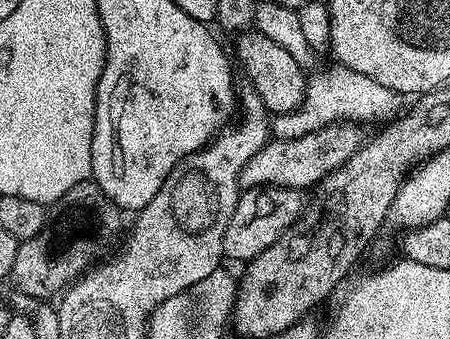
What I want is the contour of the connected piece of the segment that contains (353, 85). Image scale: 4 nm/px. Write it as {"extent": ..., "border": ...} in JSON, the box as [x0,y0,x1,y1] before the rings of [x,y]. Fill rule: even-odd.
{"extent":[273,65,401,139],"border":[[[334,65],[328,71],[312,74],[307,80],[307,92],[303,98],[303,106],[287,115],[276,115],[273,119],[273,131],[284,139],[296,139],[310,131],[328,127],[331,123],[354,121],[363,125],[366,119],[383,119],[386,115],[394,116],[401,103],[400,96],[385,89],[385,85],[377,85],[365,73],[357,73],[342,65]]]}

